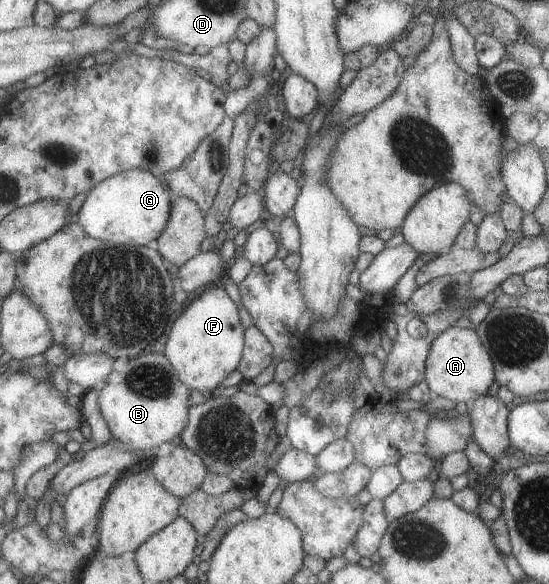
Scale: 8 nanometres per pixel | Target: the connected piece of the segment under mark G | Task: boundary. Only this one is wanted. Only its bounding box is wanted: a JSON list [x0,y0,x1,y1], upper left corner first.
[77,170,174,247]

